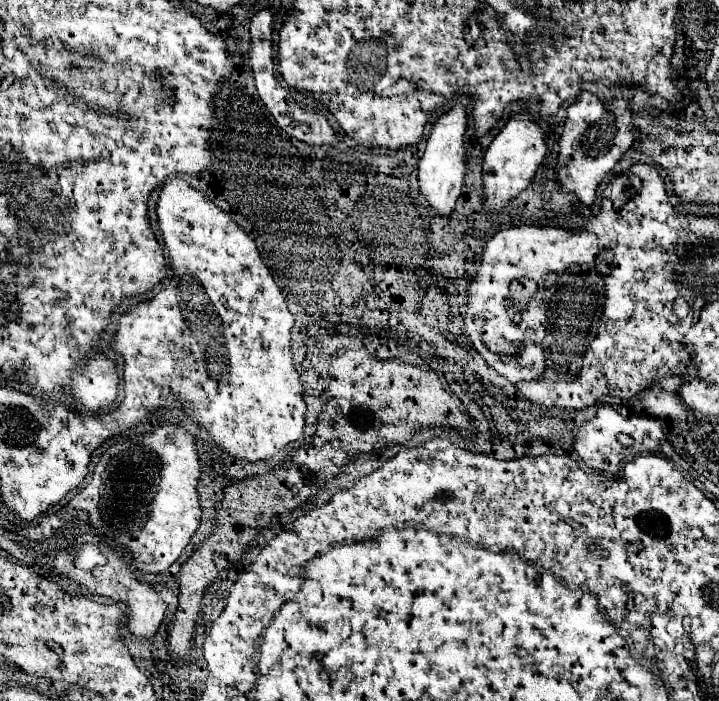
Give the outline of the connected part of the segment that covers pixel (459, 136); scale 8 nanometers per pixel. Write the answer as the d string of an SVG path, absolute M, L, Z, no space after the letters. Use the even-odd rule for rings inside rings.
M458 100L454 108L444 114L432 128L432 134L426 144L426 152L418 164L418 186L428 206L440 214L450 216L456 200L460 196L460 188L464 184L466 174L466 148L464 148L464 132L466 132L466 106Z

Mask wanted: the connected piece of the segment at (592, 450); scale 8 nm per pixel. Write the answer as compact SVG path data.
M600 404L596 416L578 428L572 440L572 446L586 466L608 476L616 476L620 472L620 466L638 454L644 454L648 450L654 454L670 450L668 440L662 432L660 420L640 418L640 416L622 416L608 404Z

